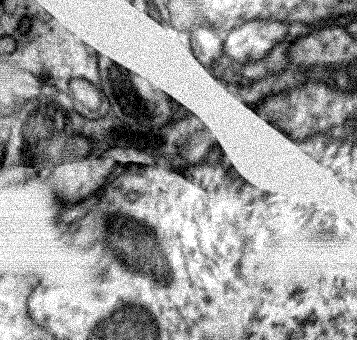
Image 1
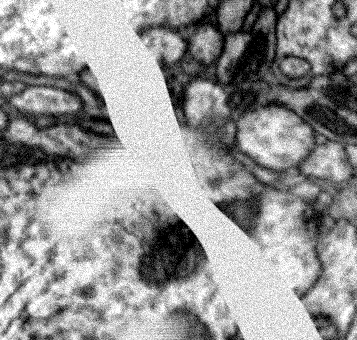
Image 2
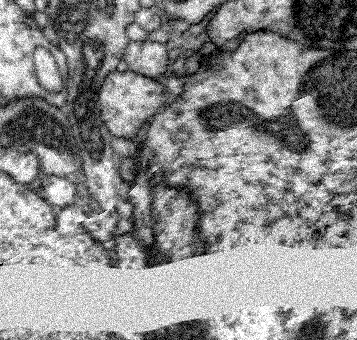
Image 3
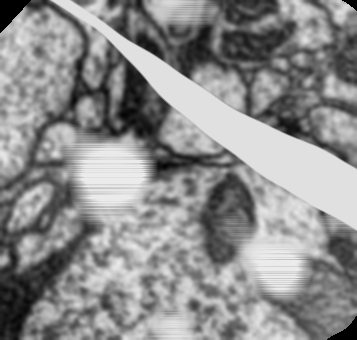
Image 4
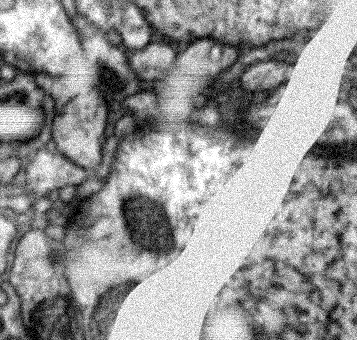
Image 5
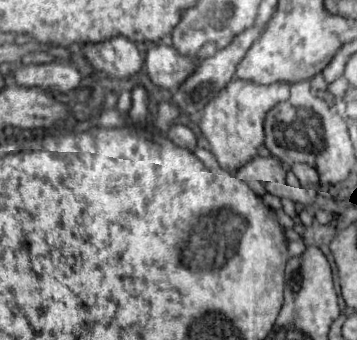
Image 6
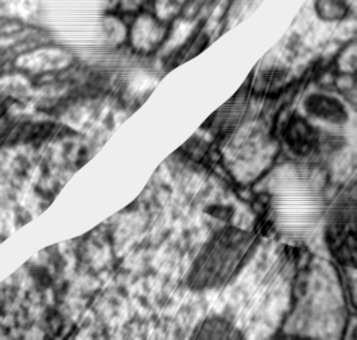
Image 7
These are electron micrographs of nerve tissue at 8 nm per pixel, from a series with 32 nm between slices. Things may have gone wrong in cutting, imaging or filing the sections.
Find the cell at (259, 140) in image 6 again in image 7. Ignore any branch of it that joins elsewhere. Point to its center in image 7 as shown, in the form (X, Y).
(249, 152)

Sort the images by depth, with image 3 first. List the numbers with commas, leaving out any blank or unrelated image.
3, 1, 2, 4, 7, 5, 6

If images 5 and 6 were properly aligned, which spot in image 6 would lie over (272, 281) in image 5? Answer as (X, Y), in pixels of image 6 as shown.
(125, 275)

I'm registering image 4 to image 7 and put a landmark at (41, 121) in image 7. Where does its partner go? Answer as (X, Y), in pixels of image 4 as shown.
(42, 261)

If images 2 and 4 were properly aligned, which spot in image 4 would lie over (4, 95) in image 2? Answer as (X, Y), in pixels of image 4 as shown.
(0, 230)

